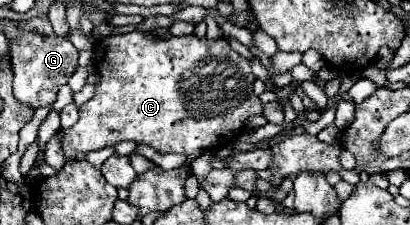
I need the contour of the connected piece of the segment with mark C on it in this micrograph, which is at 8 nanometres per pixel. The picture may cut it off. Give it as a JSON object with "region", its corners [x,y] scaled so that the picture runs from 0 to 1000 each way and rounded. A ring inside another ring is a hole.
{"region":[[[315,142],[315,151],[276,151],[261,169],[246,169],[232,187],[227,204],[227,293],[237,302],[246,356],[241,373],[232,373],[232,427],[193,471],[193,533],[183,560],[154,578],[154,676],[159,702],[183,702],[188,676],[222,676],[222,667],[241,667],[256,649],[285,649],[300,622],[324,622],[324,631],[344,631],[359,640],[368,658],[378,658],[383,676],[432,676],[432,684],[456,684],[461,702],[480,702],[495,667],[529,667],[529,613],[549,613],[549,604],[583,604],[598,569],[602,524],[637,507],[637,444],[632,427],[617,418],[617,364],[622,338],[612,329],[612,284],[602,258],[583,249],[549,169],[529,169],[529,178],[505,178],[505,169],[480,169],[476,151],[466,160],[417,160],[407,178],[398,169],[368,169],[354,142]]]}

